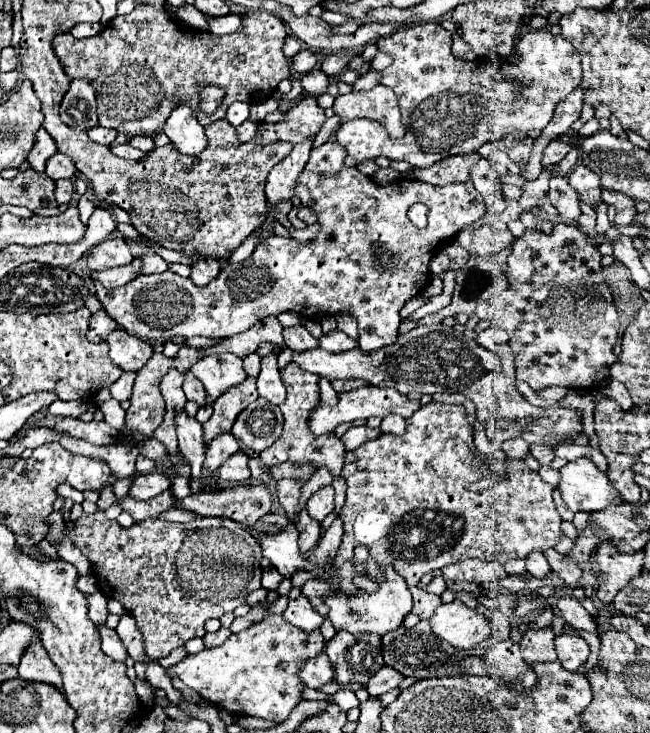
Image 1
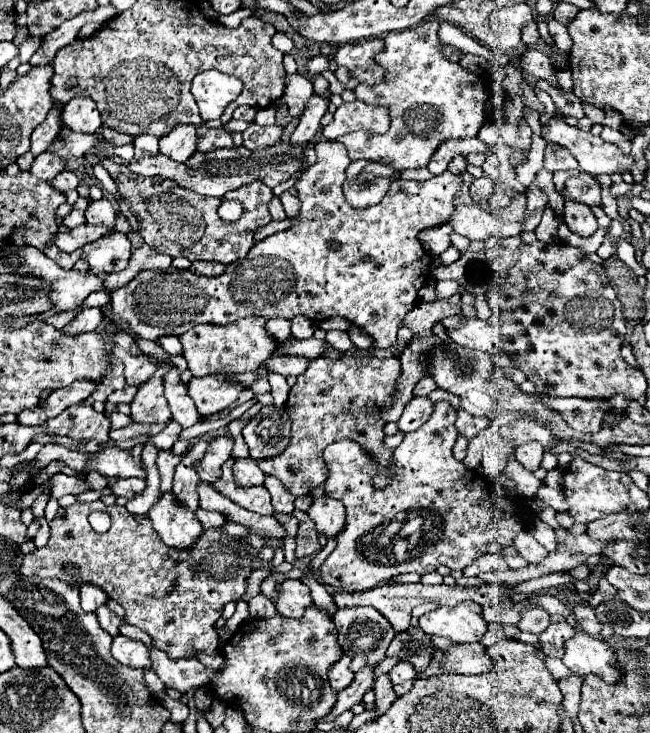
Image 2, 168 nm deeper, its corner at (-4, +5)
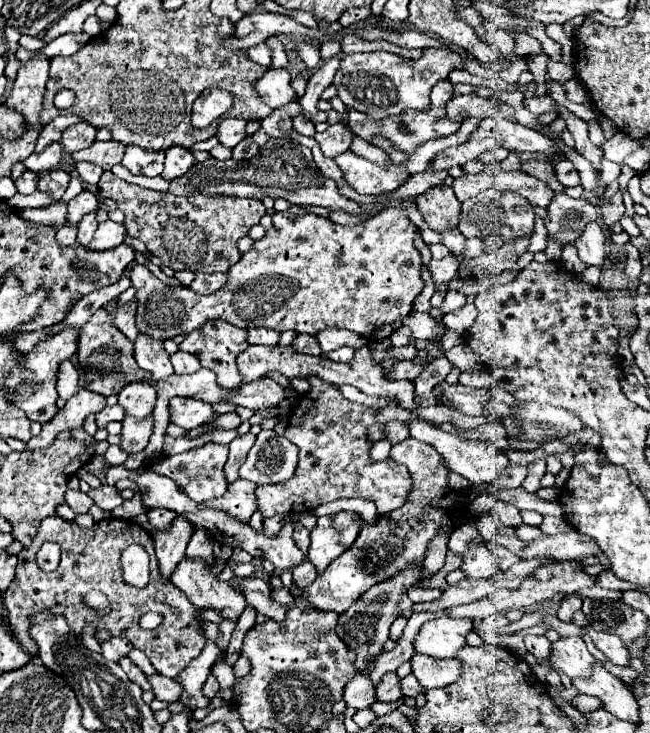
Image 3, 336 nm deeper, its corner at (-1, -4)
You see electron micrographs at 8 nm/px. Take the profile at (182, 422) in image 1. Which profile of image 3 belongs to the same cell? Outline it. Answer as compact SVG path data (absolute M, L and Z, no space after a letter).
M139 335L135 339L135 361L141 369L151 373L155 383L173 375L173 365L169 361L169 353L163 349L163 343L147 335Z

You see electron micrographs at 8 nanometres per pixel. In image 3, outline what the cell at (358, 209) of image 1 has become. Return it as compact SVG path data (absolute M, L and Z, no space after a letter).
M405 203L399 207L385 207L381 213L371 215L365 223L345 227L327 217L309 213L301 205L291 205L287 211L273 215L273 229L255 247L229 269L227 283L209 295L197 295L189 287L173 287L157 279L145 265L135 265L129 273L135 287L135 323L139 333L157 341L187 335L189 331L205 325L207 321L227 321L235 327L269 327L279 333L291 329L295 333L317 335L327 327L349 329L367 341L383 341L401 327L403 319L413 311L413 301L425 287L421 277L421 253L415 249L419 227L409 219Z

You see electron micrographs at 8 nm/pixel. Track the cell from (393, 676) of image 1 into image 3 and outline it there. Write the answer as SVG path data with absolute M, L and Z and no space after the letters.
M413 673L401 679L401 693L403 693L405 697L415 697L415 695L421 693L421 691L423 691L423 687L419 685L419 681L415 679Z

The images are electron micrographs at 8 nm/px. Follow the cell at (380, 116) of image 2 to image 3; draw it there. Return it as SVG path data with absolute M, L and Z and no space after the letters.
M335 123L327 131L315 133L313 137L319 143L319 147L321 147L321 151L323 151L325 157L335 157L335 155L339 155L339 153L343 153L343 151L349 149L349 145L351 145L351 141L353 141L355 135L353 135L353 131L351 131L349 125Z

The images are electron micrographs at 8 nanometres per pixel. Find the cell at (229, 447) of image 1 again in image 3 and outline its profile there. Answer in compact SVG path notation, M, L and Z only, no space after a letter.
M207 443L201 449L191 449L187 453L173 455L173 457L163 457L161 461L151 463L151 471L171 477L179 487L183 487L183 491L187 491L187 495L191 495L191 499L203 503L203 501L221 497L225 493L227 481L225 481L225 475L223 475L223 465L227 461L227 455L229 455L227 445Z

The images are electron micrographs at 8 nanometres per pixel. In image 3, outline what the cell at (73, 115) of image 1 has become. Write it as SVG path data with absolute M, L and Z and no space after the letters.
M79 121L79 123L71 125L69 129L65 129L65 133L61 137L61 145L69 153L87 149L95 141L95 133L97 133L97 129L93 125L85 123L85 121Z

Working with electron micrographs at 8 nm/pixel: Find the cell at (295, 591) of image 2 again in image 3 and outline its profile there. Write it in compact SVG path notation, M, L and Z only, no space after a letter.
M245 579L241 581L241 591L249 599L249 603L257 609L257 613L273 619L273 621L285 621L289 607L281 605L271 595L271 585L265 579Z

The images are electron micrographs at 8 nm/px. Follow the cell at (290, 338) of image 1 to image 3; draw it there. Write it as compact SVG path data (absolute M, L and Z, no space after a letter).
M249 329L247 341L251 345L277 345L279 343L279 333L271 329Z

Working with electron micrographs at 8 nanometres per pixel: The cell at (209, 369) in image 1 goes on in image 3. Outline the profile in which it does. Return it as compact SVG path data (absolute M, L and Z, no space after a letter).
M175 397L171 399L171 423L183 427L183 429L193 429L203 423L207 423L213 415L215 409L209 403L197 401L197 399L187 399L187 397Z

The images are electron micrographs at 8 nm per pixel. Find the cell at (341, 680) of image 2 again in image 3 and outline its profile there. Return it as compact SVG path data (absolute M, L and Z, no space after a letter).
M365 673L355 675L343 689L343 701L353 709L367 709L375 701L375 687Z

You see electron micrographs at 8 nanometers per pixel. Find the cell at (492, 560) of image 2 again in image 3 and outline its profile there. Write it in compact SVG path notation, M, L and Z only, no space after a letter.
M473 545L463 555L461 571L467 579L489 579L499 571L499 561L485 545Z

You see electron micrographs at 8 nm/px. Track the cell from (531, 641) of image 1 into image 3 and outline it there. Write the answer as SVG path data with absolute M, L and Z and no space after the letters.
M561 637L551 643L549 665L569 679L589 675L593 663L595 657L587 651L585 641L581 637Z

